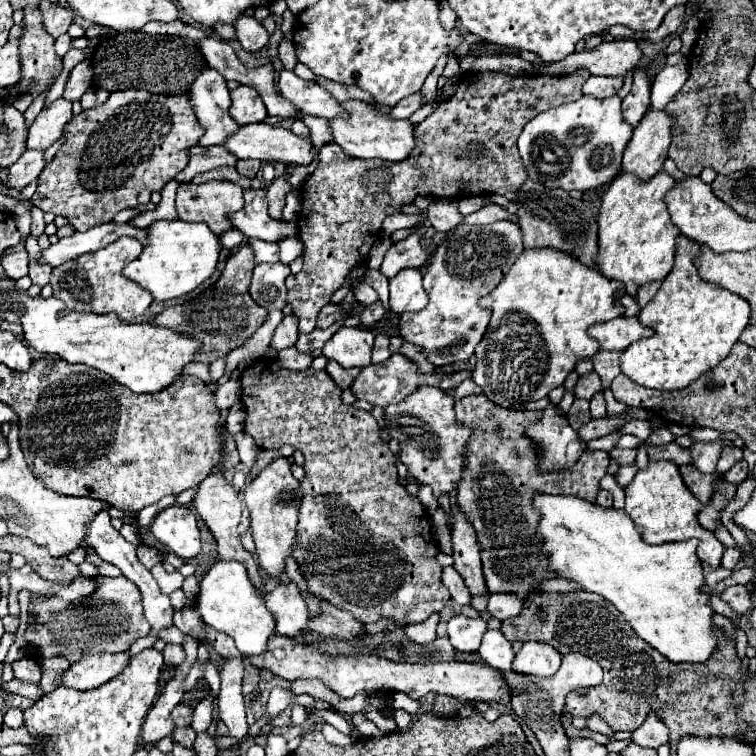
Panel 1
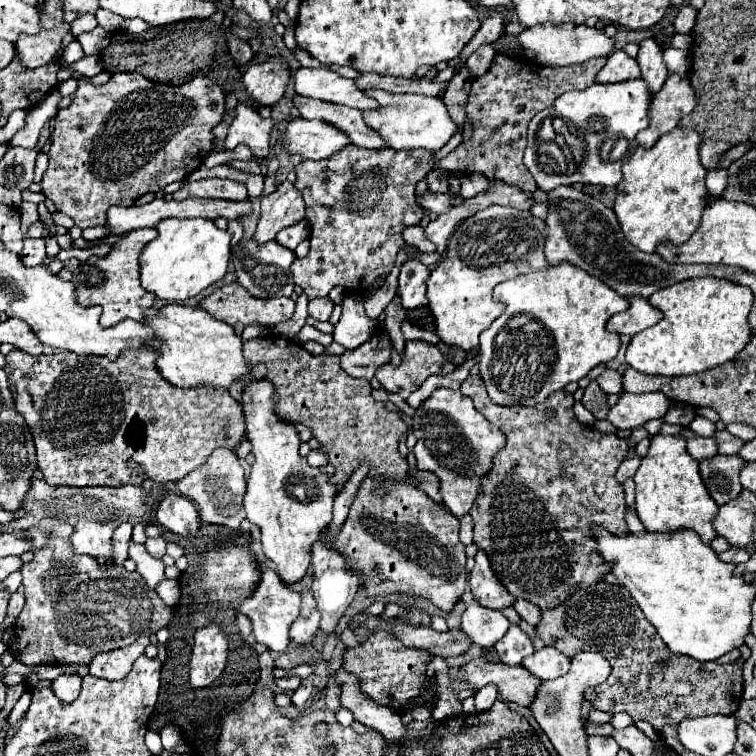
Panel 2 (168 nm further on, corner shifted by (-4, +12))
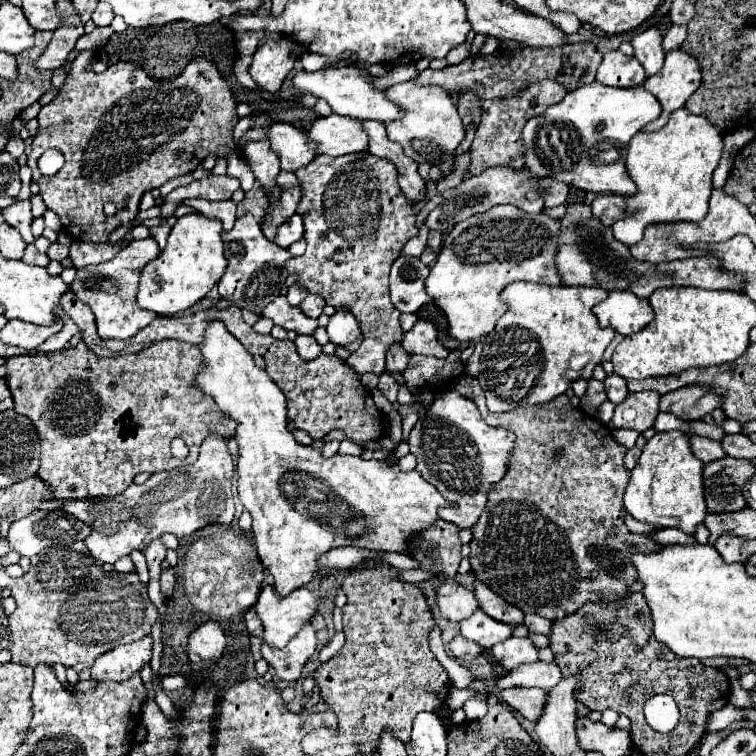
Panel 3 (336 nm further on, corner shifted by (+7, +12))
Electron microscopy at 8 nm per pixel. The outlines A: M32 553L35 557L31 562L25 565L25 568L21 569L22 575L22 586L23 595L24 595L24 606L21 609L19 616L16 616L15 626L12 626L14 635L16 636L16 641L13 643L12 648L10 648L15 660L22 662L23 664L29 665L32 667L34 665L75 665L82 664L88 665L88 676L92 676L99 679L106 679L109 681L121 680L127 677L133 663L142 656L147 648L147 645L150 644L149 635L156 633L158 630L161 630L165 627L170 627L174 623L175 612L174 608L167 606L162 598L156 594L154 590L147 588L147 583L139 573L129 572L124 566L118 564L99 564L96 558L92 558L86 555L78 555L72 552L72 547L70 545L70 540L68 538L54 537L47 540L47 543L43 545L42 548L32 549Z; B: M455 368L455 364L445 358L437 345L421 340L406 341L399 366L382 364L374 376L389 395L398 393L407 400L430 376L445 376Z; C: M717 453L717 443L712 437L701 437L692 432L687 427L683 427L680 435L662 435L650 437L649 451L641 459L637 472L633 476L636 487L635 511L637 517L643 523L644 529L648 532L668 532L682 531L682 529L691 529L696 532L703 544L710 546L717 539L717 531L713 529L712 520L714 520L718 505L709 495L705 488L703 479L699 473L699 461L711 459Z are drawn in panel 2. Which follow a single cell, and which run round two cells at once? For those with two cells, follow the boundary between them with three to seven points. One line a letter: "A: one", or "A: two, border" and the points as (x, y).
A: two, border (147, 637), (139, 636), (133, 643), (123, 647), (106, 652), (100, 651), (88, 664)
B: one
C: two, border (680, 434), (685, 442), (685, 449), (698, 461)

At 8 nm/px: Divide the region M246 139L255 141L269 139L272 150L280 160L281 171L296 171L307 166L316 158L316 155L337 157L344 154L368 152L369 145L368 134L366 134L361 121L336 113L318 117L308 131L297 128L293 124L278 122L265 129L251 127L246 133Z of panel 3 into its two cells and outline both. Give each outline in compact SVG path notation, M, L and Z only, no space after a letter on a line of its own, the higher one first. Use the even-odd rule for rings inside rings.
M331 113L318 117L309 127L308 138L317 142L319 155L330 157L368 152L368 134L361 121Z
M275 122L265 129L251 127L246 133L246 139L269 139L272 150L280 160L281 171L296 171L319 155L317 142L308 138L307 131L289 123Z

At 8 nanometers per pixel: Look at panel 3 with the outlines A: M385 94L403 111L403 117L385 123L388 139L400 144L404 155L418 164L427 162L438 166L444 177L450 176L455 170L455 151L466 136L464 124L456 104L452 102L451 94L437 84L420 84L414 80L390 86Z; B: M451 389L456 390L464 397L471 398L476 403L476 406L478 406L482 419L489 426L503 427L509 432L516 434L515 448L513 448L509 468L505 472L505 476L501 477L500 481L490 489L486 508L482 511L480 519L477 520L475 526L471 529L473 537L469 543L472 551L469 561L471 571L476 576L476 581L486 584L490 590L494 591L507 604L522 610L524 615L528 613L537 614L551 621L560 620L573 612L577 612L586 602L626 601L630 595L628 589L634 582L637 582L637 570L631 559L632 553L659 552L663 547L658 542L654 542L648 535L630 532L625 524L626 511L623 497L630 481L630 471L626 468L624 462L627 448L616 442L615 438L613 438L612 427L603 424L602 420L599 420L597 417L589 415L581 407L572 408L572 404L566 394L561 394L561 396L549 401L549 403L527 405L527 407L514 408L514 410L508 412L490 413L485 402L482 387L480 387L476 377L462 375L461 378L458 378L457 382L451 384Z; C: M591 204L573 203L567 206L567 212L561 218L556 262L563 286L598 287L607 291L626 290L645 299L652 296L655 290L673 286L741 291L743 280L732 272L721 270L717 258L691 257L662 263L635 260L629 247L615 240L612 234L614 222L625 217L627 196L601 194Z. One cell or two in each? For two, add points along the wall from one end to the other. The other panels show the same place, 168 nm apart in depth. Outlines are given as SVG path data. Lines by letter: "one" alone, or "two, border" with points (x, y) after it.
A: one
B: one
C: two, border (591, 206), (590, 209), (593, 214), (605, 226), (611, 227)

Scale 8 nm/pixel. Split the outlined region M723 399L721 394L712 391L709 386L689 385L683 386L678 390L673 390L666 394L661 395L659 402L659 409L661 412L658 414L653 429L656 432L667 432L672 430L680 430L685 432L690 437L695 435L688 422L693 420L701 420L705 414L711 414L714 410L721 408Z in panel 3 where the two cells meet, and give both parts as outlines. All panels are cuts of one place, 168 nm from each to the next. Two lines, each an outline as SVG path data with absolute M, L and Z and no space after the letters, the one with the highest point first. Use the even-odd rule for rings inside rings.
M689 385L661 395L659 409L681 420L693 422L713 413L722 404L722 395L712 391L709 386Z
M660 412L655 420L653 429L656 432L667 432L672 430L680 430L685 432L690 437L695 435L691 426L688 425L687 421L681 420L678 416L673 416L670 412Z

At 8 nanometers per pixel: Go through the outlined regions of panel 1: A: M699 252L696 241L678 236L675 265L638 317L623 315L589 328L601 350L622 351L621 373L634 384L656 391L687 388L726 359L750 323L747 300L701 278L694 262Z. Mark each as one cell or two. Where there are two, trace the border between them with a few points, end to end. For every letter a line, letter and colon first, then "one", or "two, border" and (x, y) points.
A: two, border (638, 317), (638, 321), (648, 326), (653, 333), (649, 337), (634, 341), (621, 350)

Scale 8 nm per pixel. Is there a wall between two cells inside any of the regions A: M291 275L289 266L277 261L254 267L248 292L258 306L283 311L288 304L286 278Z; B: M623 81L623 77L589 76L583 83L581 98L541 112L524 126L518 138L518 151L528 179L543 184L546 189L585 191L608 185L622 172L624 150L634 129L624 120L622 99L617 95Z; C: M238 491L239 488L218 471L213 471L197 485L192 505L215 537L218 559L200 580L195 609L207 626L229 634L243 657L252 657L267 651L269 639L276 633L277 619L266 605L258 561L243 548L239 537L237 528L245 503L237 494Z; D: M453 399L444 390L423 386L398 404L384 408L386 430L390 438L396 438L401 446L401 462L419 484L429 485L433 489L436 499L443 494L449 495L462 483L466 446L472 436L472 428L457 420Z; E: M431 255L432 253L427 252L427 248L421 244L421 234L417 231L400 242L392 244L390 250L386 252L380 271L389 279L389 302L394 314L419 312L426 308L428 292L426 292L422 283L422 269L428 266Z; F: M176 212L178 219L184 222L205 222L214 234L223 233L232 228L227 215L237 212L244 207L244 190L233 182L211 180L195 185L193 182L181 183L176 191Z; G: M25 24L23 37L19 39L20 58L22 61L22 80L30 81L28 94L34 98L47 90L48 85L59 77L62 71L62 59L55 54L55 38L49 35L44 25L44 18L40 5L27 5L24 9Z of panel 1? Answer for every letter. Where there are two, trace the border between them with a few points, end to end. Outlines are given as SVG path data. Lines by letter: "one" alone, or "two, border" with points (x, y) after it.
A: one
B: two, border (616, 94), (614, 93), (602, 98), (590, 94), (584, 95)
C: two, border (217, 560), (235, 559), (240, 561), (244, 565), (252, 583), (262, 590)
D: one
E: two, border (421, 271), (416, 267), (404, 268), (389, 279)
F: one
G: one

